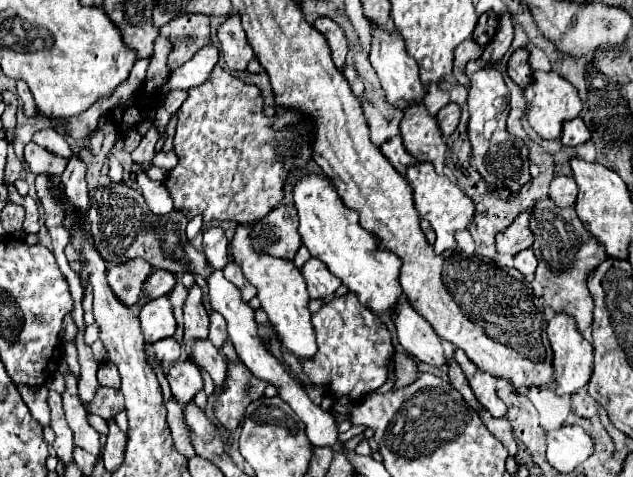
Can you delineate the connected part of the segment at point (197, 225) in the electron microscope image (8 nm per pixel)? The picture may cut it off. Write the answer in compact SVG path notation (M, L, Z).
M201 215L195 216L191 221L189 221L186 227L186 236L189 241L192 241L197 234L202 232L203 229L203 218Z

